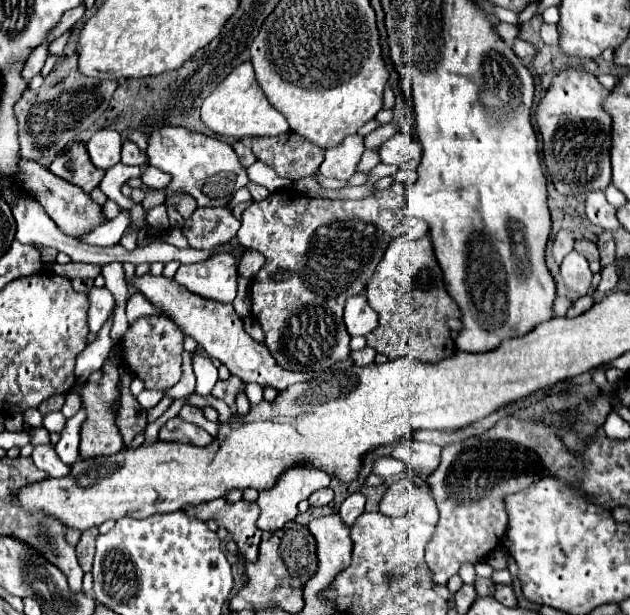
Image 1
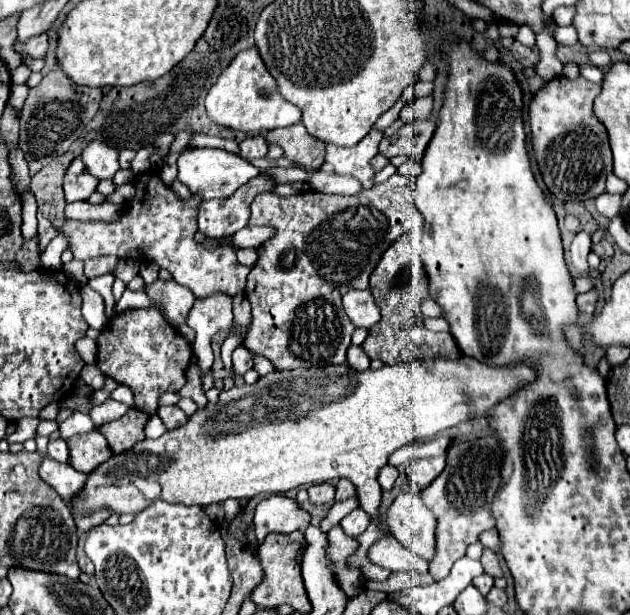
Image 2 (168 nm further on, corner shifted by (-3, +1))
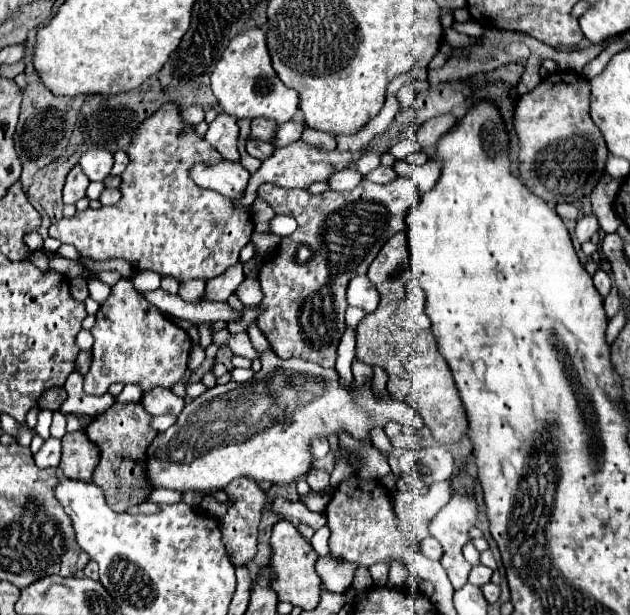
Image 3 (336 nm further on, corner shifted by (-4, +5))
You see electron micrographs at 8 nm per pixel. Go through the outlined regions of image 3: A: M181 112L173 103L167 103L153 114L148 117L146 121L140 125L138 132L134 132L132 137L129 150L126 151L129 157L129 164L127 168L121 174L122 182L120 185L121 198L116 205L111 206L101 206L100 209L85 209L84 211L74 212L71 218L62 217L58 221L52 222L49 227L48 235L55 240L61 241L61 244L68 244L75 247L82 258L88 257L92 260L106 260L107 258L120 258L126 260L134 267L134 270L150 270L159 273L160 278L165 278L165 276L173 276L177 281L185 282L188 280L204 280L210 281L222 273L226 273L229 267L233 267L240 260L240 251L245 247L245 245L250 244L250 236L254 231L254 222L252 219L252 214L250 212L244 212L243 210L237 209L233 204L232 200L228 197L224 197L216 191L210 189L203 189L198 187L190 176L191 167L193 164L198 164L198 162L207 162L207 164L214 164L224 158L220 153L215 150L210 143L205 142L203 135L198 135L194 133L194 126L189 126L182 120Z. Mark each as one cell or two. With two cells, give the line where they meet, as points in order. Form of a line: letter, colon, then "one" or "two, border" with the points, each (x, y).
A: one

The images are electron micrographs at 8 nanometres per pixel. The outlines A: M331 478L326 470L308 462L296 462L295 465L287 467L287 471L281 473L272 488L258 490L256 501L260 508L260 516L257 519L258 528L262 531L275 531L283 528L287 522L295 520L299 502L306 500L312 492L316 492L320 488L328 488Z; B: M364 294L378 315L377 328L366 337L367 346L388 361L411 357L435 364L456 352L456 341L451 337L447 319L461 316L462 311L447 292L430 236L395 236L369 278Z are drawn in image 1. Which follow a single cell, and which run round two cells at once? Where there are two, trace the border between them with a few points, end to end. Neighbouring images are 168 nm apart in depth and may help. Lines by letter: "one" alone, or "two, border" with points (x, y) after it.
A: one
B: one

